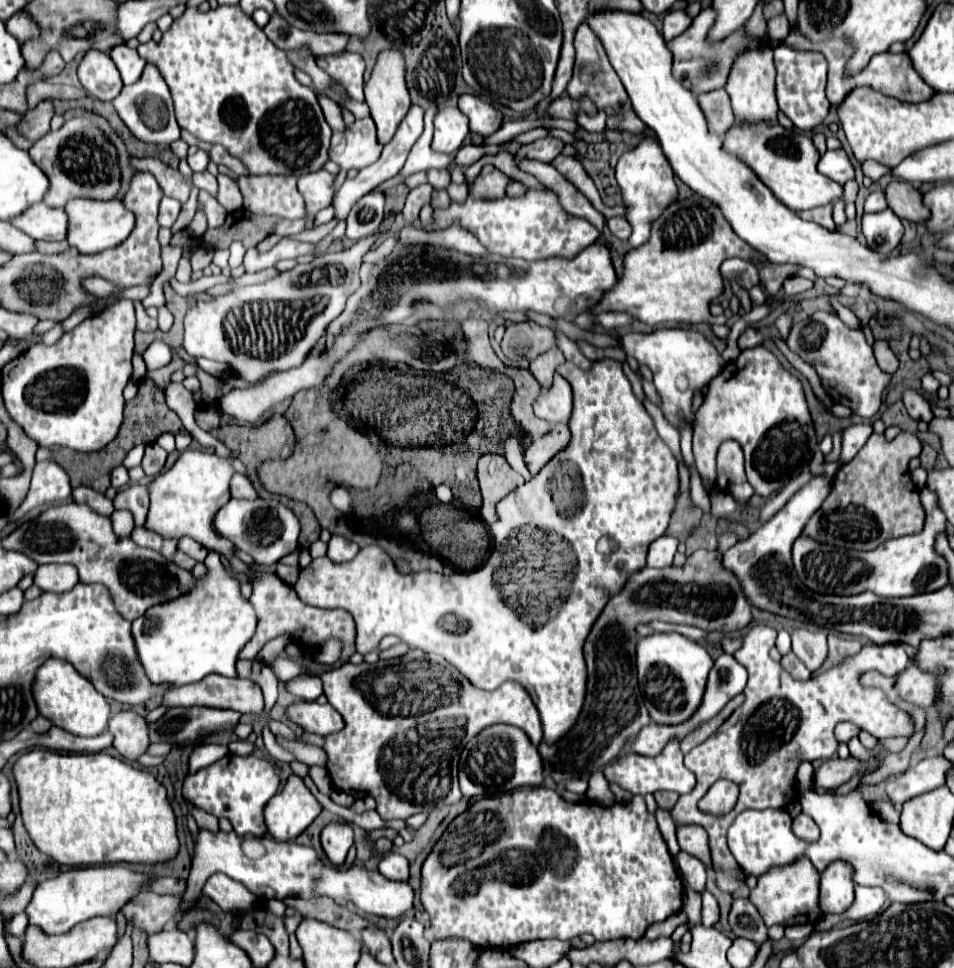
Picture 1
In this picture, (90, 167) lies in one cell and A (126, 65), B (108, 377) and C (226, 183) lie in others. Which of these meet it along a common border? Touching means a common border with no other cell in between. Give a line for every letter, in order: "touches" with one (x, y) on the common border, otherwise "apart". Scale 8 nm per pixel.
A: apart
B: apart
C: apart

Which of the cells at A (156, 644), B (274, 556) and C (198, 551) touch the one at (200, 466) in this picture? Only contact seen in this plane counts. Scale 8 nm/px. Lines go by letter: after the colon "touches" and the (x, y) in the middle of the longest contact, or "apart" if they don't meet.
A: touches (215, 550)
B: touches (216, 528)
C: touches (195, 540)

